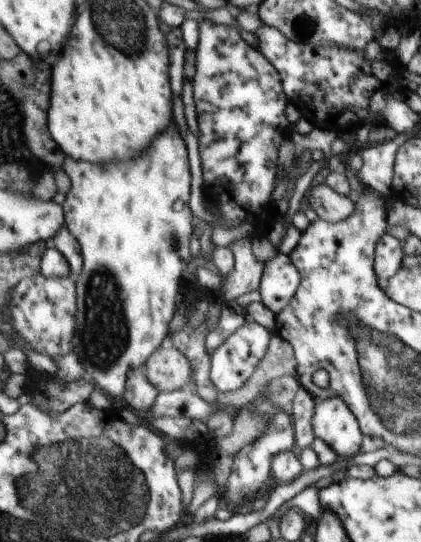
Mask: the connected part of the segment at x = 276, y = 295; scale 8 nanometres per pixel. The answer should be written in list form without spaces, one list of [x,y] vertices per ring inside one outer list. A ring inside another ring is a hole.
[[[277,252],[266,262],[261,277],[261,302],[276,315],[293,298],[299,286],[299,273],[288,255]]]

